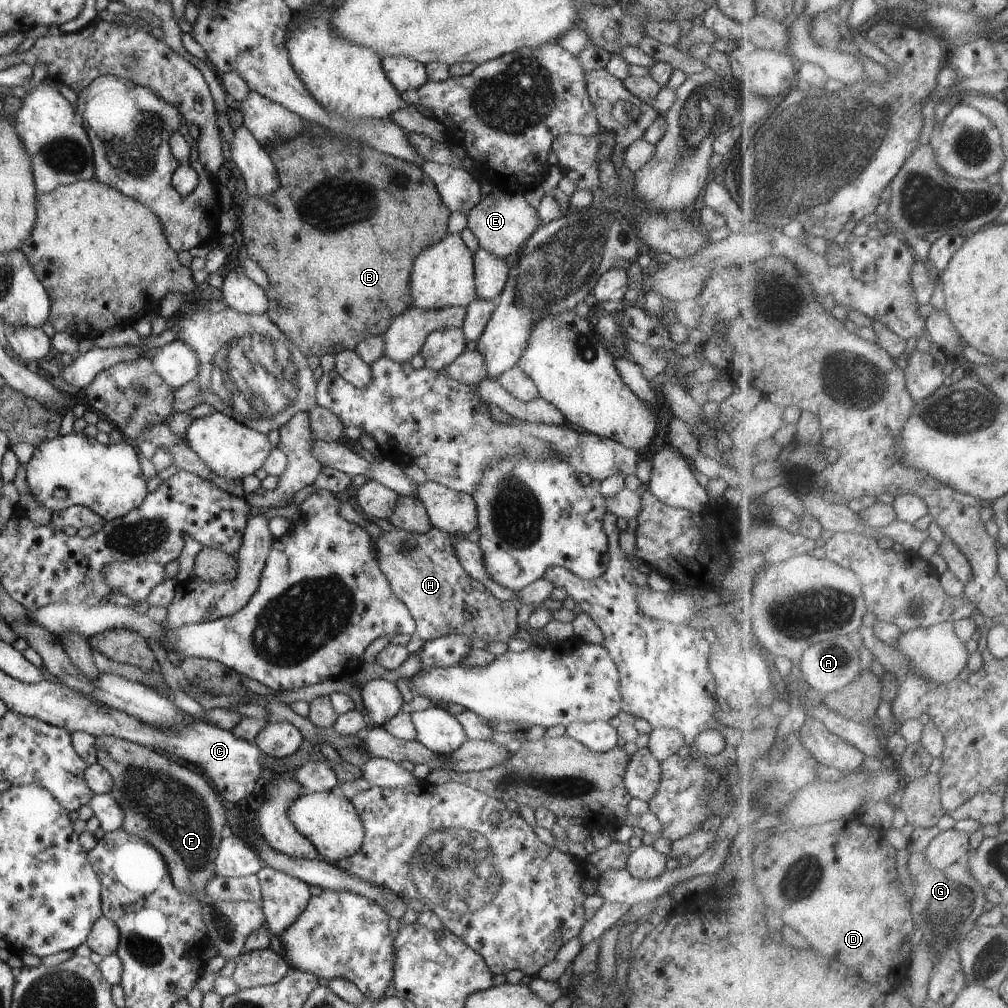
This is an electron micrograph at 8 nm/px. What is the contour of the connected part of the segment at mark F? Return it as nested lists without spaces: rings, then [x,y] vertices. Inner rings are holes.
[[[99,736],[95,740],[97,763],[105,768],[113,778],[110,794],[124,811],[122,829],[148,841],[166,861],[173,885],[181,895],[198,902],[211,898],[207,892],[210,879],[215,875],[216,853],[227,830],[225,807],[222,797],[202,774],[188,770],[186,766],[173,762],[148,747],[112,736]]]

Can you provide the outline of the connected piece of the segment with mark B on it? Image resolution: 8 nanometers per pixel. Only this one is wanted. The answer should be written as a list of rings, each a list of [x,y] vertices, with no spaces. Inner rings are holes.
[[[300,134],[291,141],[273,143],[266,147],[266,150],[272,156],[278,171],[279,189],[268,199],[243,196],[245,204],[244,212],[240,217],[239,243],[243,252],[268,275],[270,288],[266,291],[266,296],[269,300],[267,314],[270,320],[289,341],[295,344],[297,350],[302,351],[308,358],[311,356],[322,358],[324,355],[334,357],[342,351],[354,349],[365,338],[383,335],[388,330],[392,319],[411,306],[410,279],[415,258],[423,250],[439,243],[448,234],[448,217],[451,212],[441,199],[435,184],[421,171],[419,165],[397,159],[356,142],[352,145],[340,145],[330,139]],[[358,184],[362,186],[366,194],[358,194]]]

